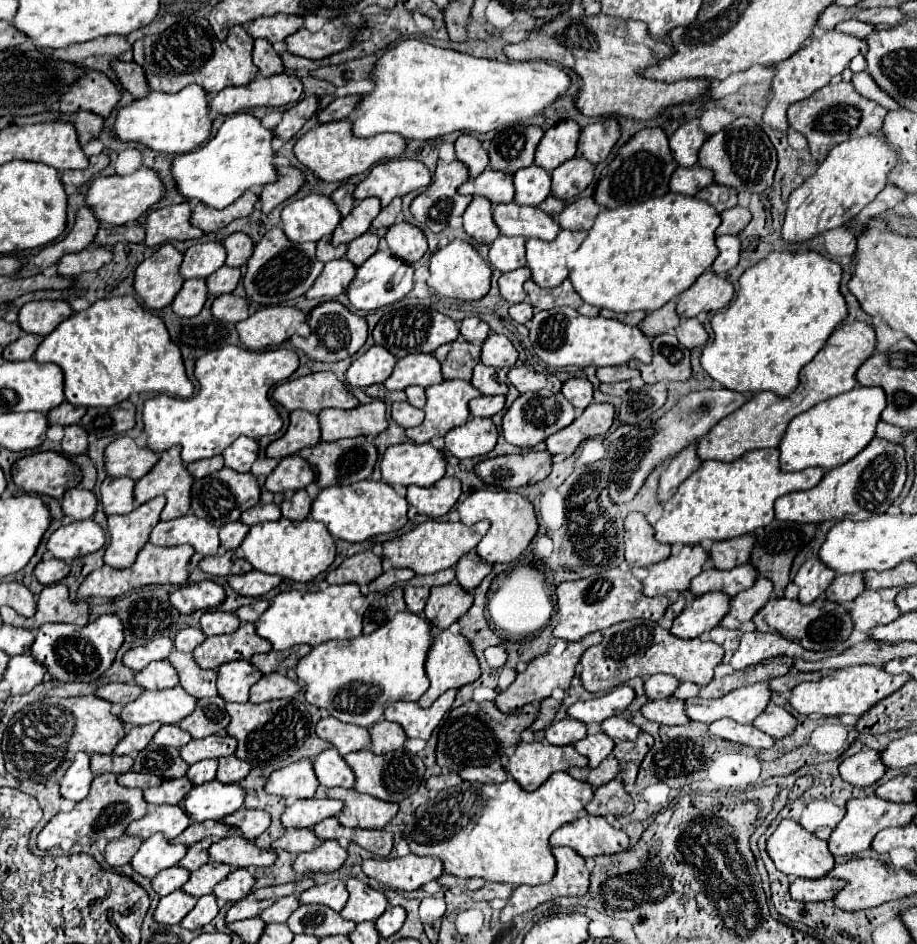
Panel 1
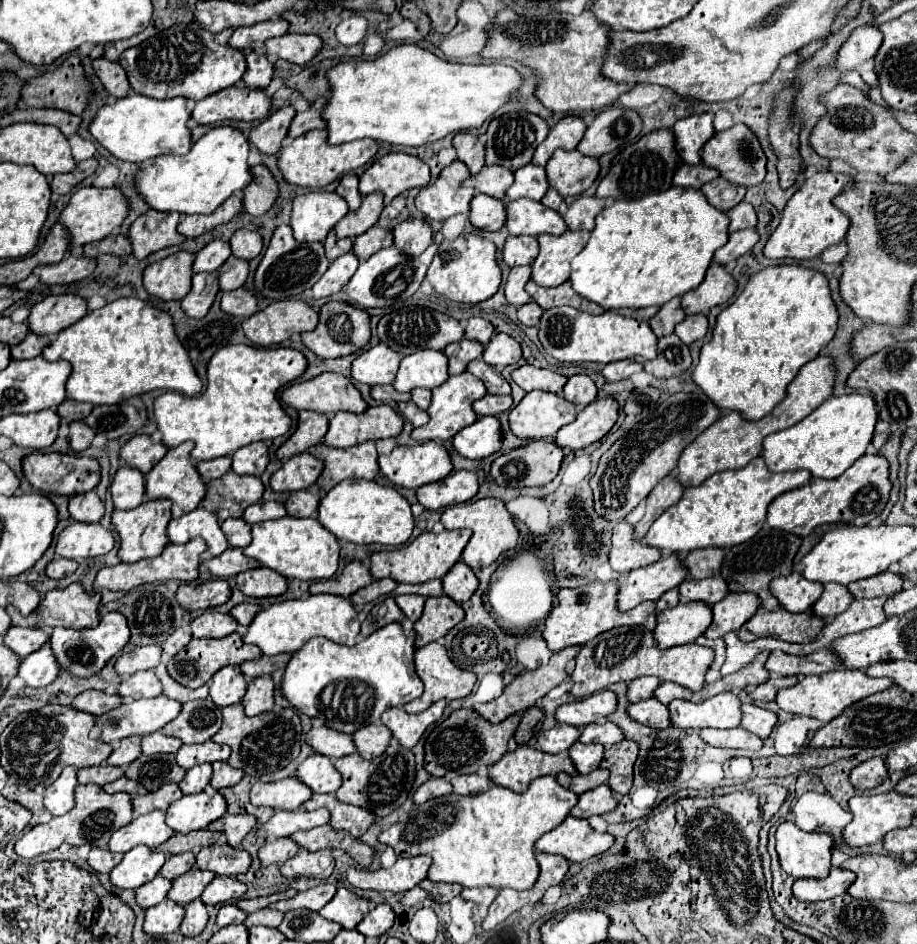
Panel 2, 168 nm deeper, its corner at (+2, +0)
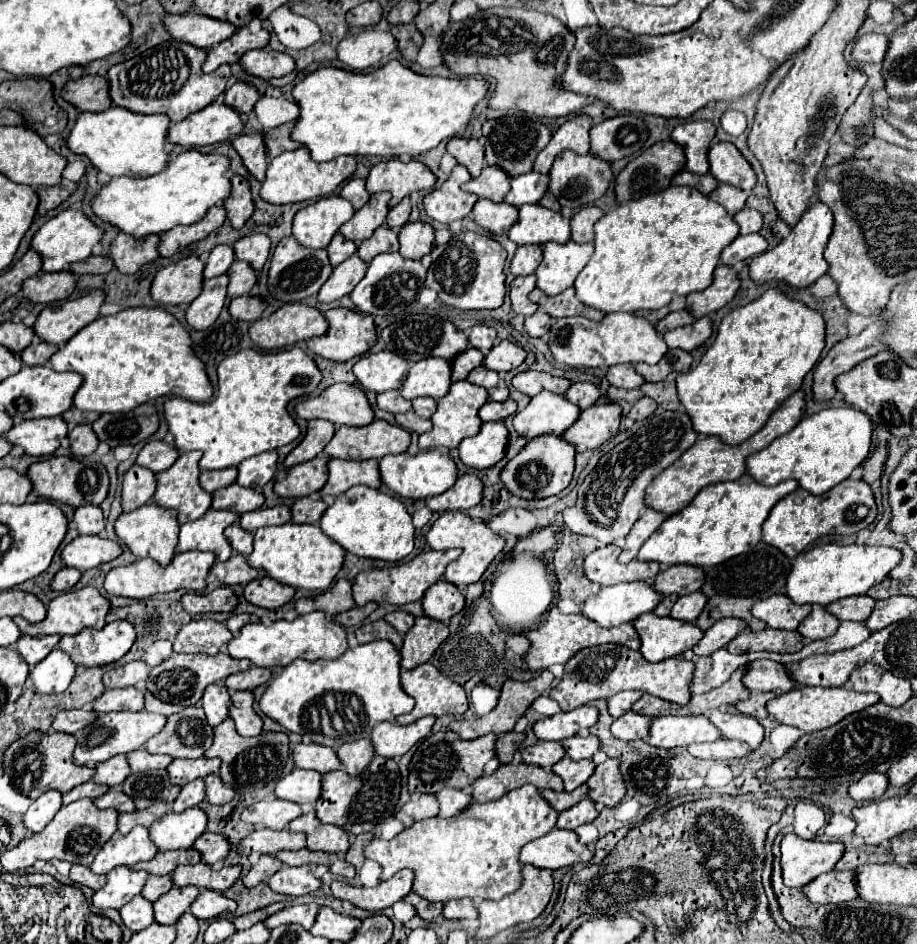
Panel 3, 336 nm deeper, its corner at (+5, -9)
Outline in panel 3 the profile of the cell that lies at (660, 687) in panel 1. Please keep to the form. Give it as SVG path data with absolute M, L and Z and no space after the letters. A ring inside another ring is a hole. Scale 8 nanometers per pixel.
M626 690L626 692L620 692L620 694L614 694L610 700L608 700L608 712L618 718L622 716L624 712L628 712L632 708L632 702L636 702L638 698L642 696L640 690Z

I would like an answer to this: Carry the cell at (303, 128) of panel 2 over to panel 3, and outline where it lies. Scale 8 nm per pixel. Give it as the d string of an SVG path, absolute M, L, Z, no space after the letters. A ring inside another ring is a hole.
M286 122L278 128L264 130L264 140L266 140L270 158L274 158L282 152L288 152L288 150L296 150L296 142L292 142L292 126L296 126L296 122L290 122L290 124Z

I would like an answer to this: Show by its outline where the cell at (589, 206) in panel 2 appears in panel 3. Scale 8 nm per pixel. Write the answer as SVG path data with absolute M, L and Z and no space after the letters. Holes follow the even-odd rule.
M586 206L578 210L570 220L572 240L574 242L592 242L594 240L594 224L602 218L602 210L598 206Z

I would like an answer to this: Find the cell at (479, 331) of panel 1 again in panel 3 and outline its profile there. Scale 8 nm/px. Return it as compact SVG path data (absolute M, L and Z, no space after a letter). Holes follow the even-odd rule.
M474 326L468 334L468 344L472 348L478 348L482 354L488 354L490 348L494 346L494 340L496 340L496 330L494 328L488 328L488 326Z

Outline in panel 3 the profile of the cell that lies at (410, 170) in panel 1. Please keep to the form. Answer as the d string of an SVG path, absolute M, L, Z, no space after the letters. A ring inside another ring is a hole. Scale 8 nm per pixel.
M398 158L376 164L366 178L368 194L378 194L378 192L392 194L390 208L394 208L404 196L412 192L432 190L434 184L436 176L422 162L414 160L402 162Z

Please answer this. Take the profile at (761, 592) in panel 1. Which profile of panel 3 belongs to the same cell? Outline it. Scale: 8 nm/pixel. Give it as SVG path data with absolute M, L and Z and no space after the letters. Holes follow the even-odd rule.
M722 618L712 628L704 632L704 638L692 648L694 654L712 654L718 648L724 648L732 638L736 638L740 632L744 632L748 626L740 622L740 618Z

